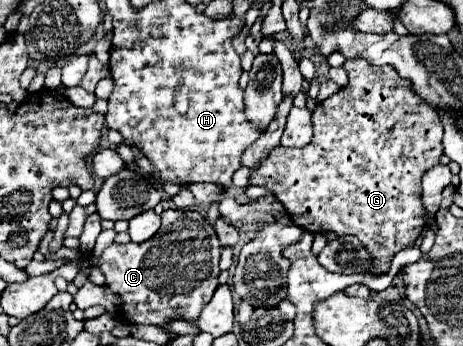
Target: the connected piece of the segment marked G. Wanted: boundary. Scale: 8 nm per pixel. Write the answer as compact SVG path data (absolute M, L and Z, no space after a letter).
M347 59L343 67L349 75L349 83L329 99L317 103L313 111L311 143L303 149L275 147L259 169L251 173L249 183L271 189L287 209L291 221L303 231L333 231L335 235L359 237L373 255L371 273L385 273L393 255L413 245L425 225L421 177L435 167L443 155L443 125L439 113L431 109L431 105L411 89L411 81L399 77L391 65L375 67L367 61Z

